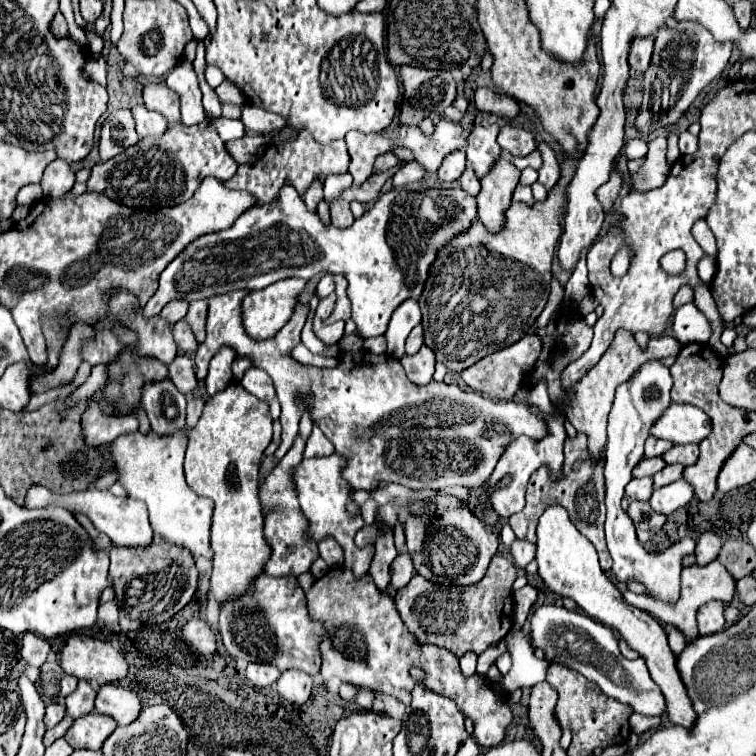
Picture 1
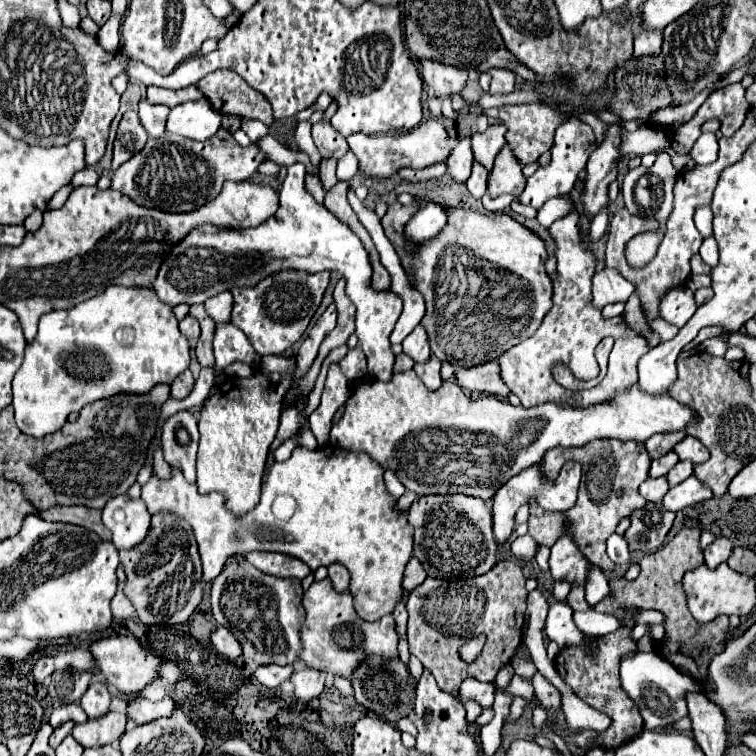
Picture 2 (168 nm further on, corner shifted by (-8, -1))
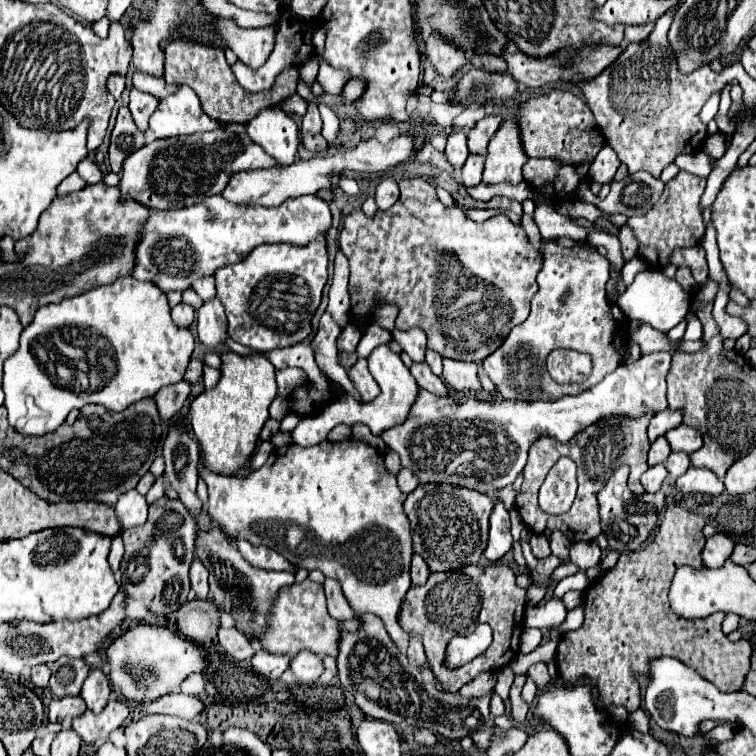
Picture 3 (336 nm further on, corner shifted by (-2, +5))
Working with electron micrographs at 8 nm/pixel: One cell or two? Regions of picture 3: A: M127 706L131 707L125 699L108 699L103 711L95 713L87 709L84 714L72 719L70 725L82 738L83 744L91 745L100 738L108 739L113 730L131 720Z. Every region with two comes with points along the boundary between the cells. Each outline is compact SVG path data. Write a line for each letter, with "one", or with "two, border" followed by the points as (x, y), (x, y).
A: one

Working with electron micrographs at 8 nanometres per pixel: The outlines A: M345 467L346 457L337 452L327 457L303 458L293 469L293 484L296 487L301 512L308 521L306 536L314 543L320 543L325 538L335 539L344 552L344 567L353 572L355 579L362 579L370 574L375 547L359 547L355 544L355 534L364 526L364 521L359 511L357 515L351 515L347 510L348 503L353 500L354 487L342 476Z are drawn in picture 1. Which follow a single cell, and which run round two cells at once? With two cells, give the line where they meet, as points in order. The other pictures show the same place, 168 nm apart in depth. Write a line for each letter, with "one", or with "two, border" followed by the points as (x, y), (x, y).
A: one

